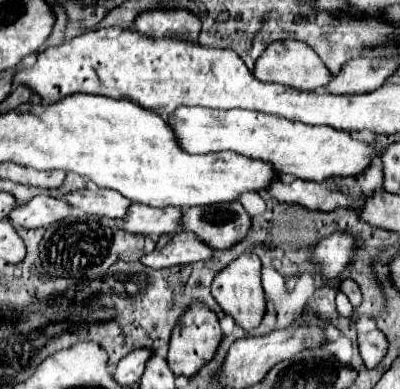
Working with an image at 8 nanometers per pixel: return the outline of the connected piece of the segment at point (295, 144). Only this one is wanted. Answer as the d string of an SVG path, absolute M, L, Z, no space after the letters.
M181 106L169 114L167 124L171 126L177 144L189 154L231 150L247 158L269 162L281 176L289 174L309 182L323 182L329 176L357 176L363 172L363 168L367 168L367 164L371 164L371 156L375 156L375 150L369 144L349 138L347 132L339 132L329 126L293 122L251 110L211 110Z

